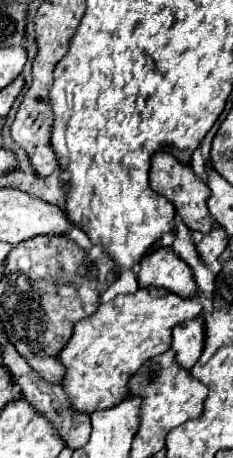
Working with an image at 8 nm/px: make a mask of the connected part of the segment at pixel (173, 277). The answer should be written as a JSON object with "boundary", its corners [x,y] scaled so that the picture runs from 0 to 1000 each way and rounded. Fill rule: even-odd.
{"boundary":[[[734,539],[657,544],[605,574],[597,574],[597,627],[682,627],[734,635],[785,653],[845,644],[845,618],[820,600],[820,583],[742,552]]]}

